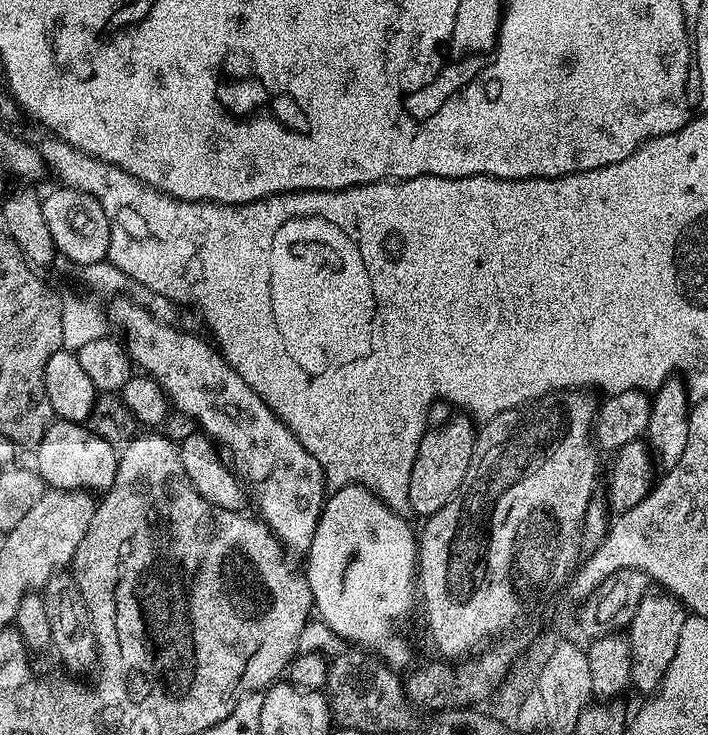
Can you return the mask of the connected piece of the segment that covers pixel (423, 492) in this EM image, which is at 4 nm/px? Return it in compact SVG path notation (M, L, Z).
M456 414L440 428L425 432L414 458L414 470L410 470L410 494L408 505L420 518L433 516L454 498L466 478L466 470L472 461L476 445L477 429L467 415Z

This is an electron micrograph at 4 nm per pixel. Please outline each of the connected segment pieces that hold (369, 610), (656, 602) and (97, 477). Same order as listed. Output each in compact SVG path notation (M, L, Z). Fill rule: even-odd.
M347 484L335 489L327 497L306 553L306 575L319 619L330 626L330 630L334 630L341 641L357 640L360 643L357 645L363 646L369 653L375 654L397 670L404 670L412 660L412 648L400 631L403 630L412 607L415 604L417 607L418 604L416 536L402 519L404 518L399 513L384 505L369 488L363 488L360 484Z
M671 594L644 596L627 629L628 645L632 651L632 674L630 684L643 694L651 694L660 687L670 662L674 662L674 650L678 650L678 638L682 638L682 626L689 613L683 604Z
M53 419L52 425L46 430L46 434L42 434L39 444L35 445L34 452L36 452L35 471L40 473L40 477L44 479L45 485L49 489L62 491L83 489L91 494L103 494L116 480L117 449L110 442L98 438L98 434L94 434L83 423L75 424L69 420Z

